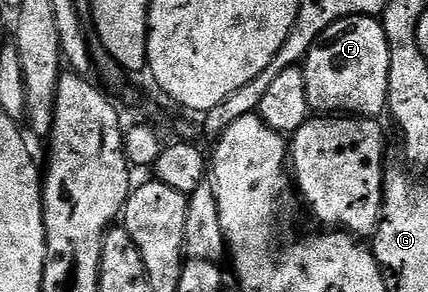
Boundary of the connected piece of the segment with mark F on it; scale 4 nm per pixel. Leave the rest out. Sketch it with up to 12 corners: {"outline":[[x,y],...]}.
{"outline":[[374,16],[329,26],[301,64],[312,113],[388,111]]}

